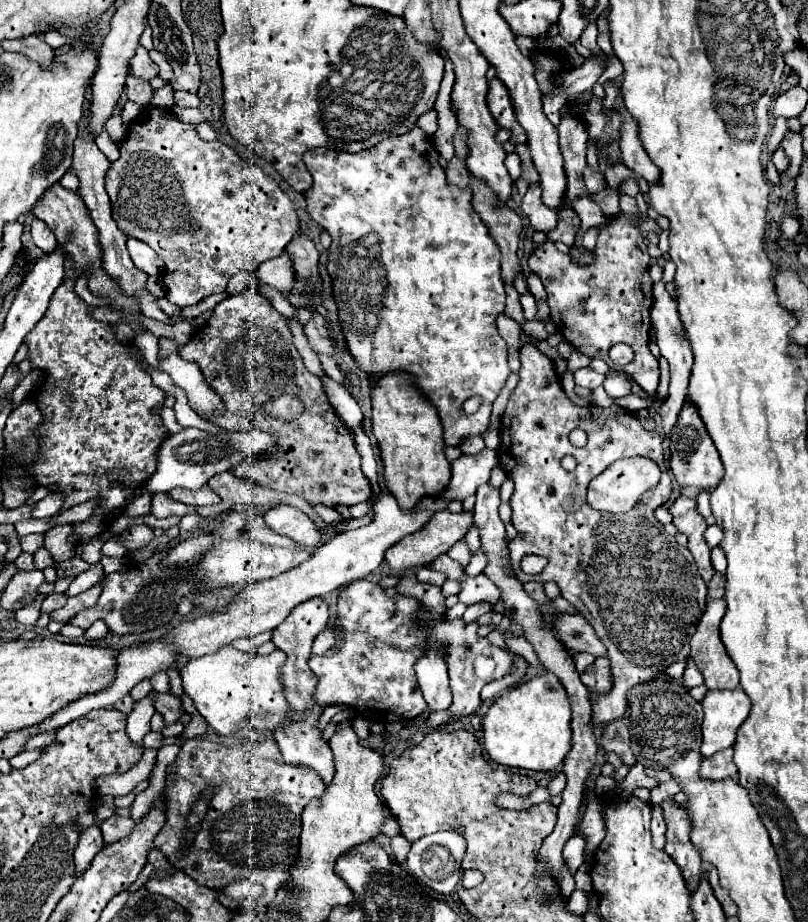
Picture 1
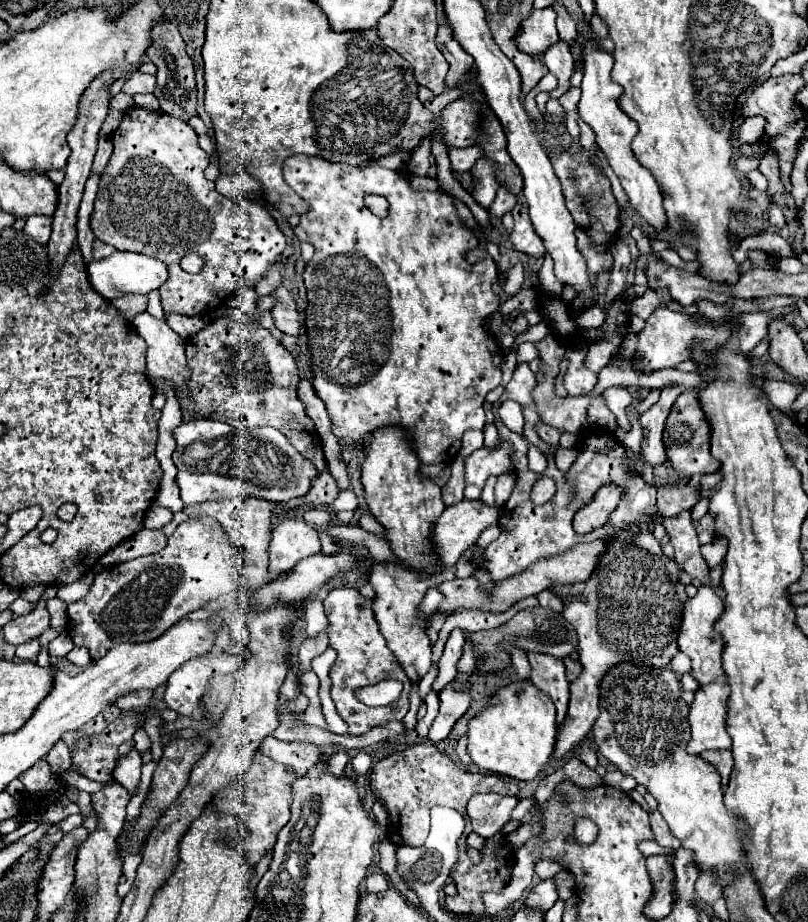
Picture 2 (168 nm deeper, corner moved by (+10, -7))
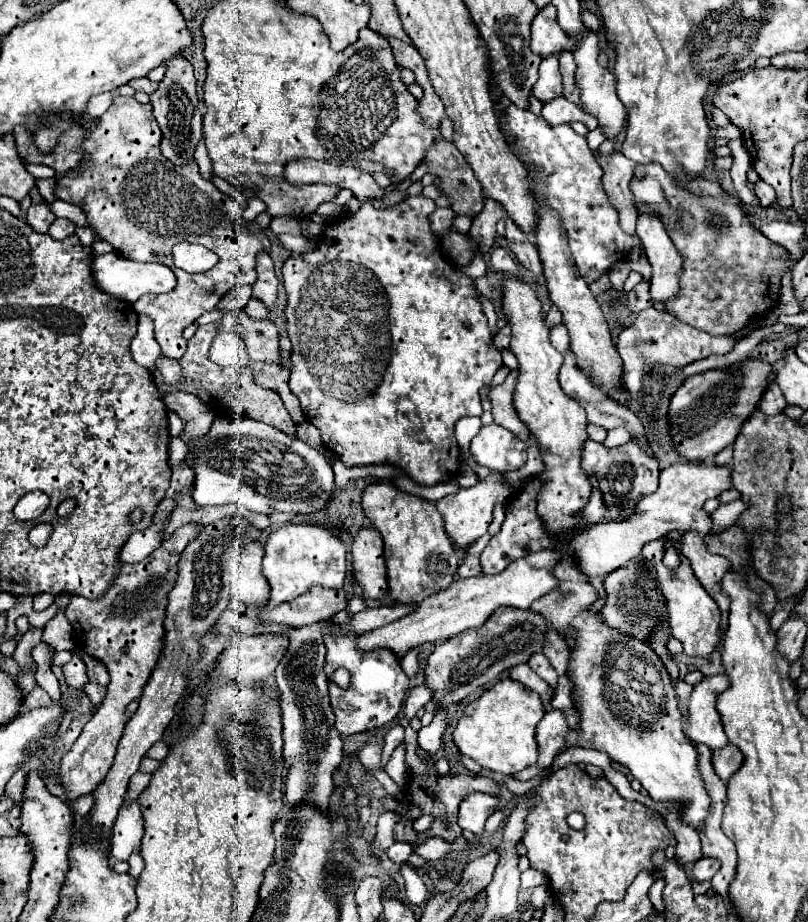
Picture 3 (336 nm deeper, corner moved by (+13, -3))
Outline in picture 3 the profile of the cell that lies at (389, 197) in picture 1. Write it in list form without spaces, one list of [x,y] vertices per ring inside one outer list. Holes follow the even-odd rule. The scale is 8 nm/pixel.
[[[291,160],[285,164],[285,180],[293,186],[305,186],[305,184],[335,184],[339,188],[347,188],[353,192],[353,196],[361,202],[359,210],[355,214],[349,214],[345,218],[327,222],[323,228],[323,234],[317,236],[315,240],[309,240],[309,244],[317,246],[307,246],[307,250],[297,256],[289,258],[283,264],[283,284],[287,290],[287,334],[293,344],[293,364],[295,368],[291,370],[289,378],[289,388],[291,392],[301,400],[301,408],[307,414],[309,422],[319,428],[321,440],[325,448],[333,450],[339,460],[343,460],[347,466],[365,466],[365,464],[397,464],[401,466],[417,484],[437,484],[437,482],[447,482],[459,472],[459,448],[455,442],[455,422],[463,416],[481,416],[481,398],[479,390],[485,384],[491,384],[491,378],[495,372],[501,368],[501,354],[499,350],[491,344],[493,336],[487,326],[487,318],[483,314],[483,302],[479,298],[479,292],[473,284],[473,278],[463,274],[459,268],[449,264],[439,248],[439,240],[431,232],[429,226],[429,214],[435,212],[437,204],[431,198],[425,198],[423,194],[409,196],[407,200],[391,206],[391,208],[375,208],[375,200],[385,196],[385,188],[381,188],[375,178],[367,172],[361,172],[357,168],[345,168],[345,166],[331,166],[323,160]]]

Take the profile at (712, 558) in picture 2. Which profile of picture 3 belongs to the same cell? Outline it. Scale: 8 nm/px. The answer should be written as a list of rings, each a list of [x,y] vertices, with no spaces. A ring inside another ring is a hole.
[[[735,500],[731,504],[725,504],[725,506],[719,506],[713,514],[711,514],[711,520],[713,520],[713,526],[709,530],[711,536],[717,536],[719,532],[731,528],[737,524],[737,518],[741,516],[741,512],[747,508],[747,504],[743,500]]]

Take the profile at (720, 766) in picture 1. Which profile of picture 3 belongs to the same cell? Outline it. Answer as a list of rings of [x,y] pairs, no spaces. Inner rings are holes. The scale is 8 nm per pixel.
[[[733,744],[713,750],[713,768],[723,782],[729,780],[729,776],[741,766],[741,762],[743,762],[743,754]]]

